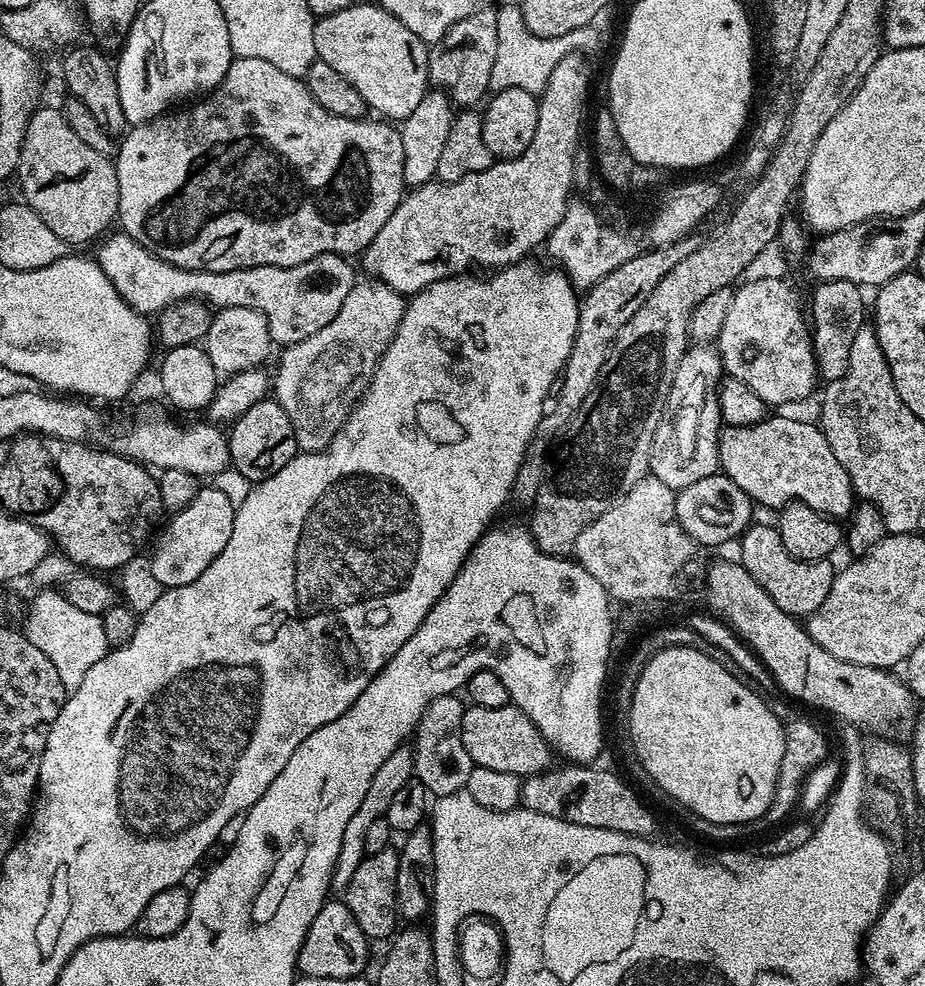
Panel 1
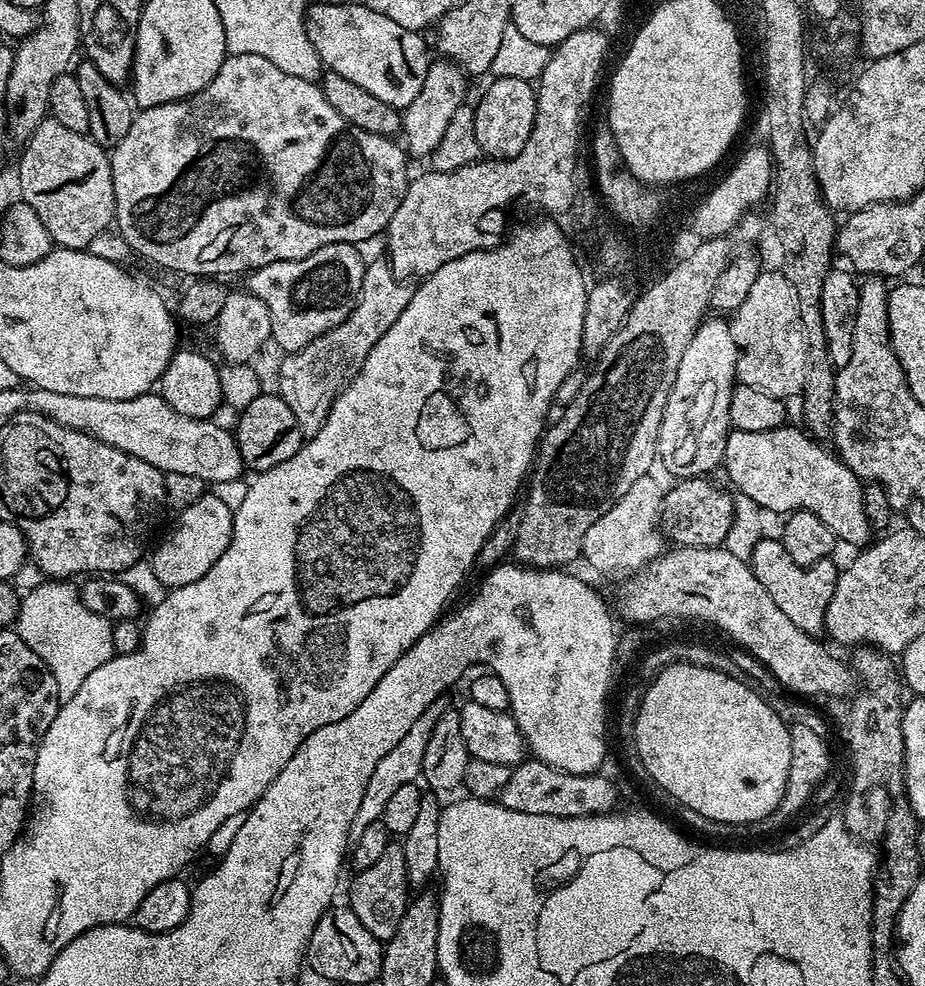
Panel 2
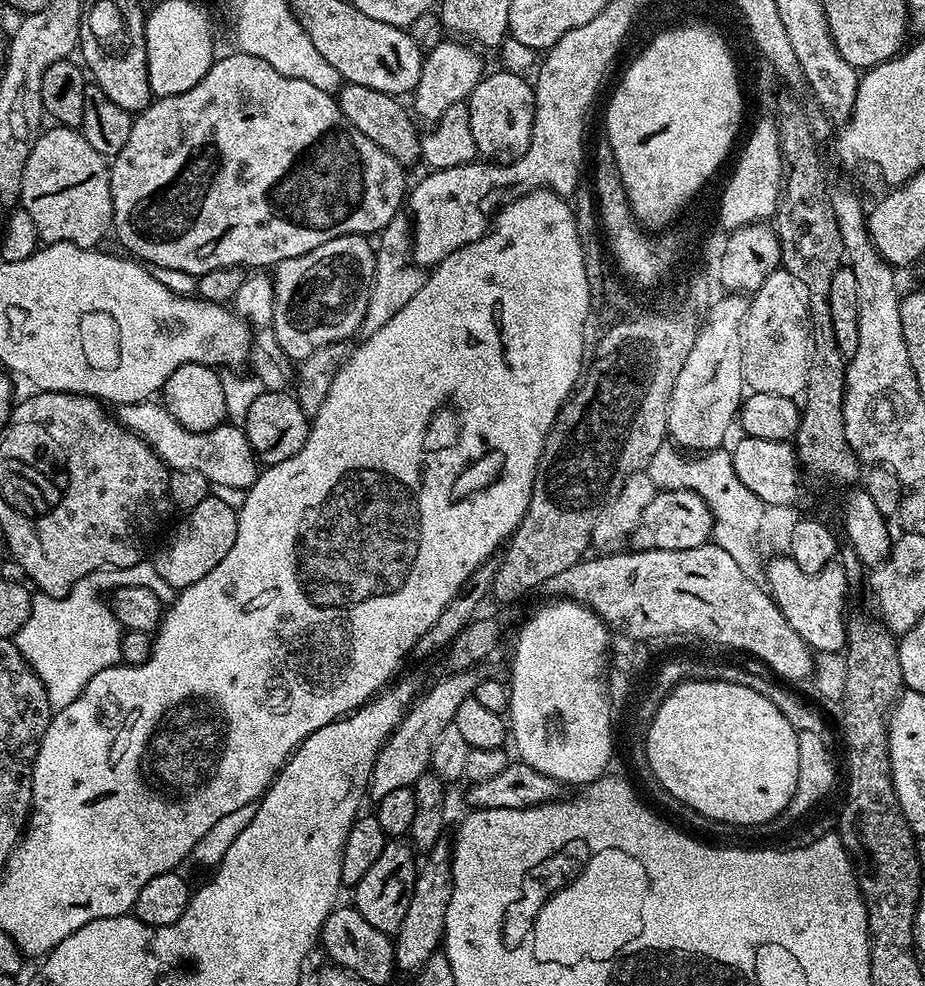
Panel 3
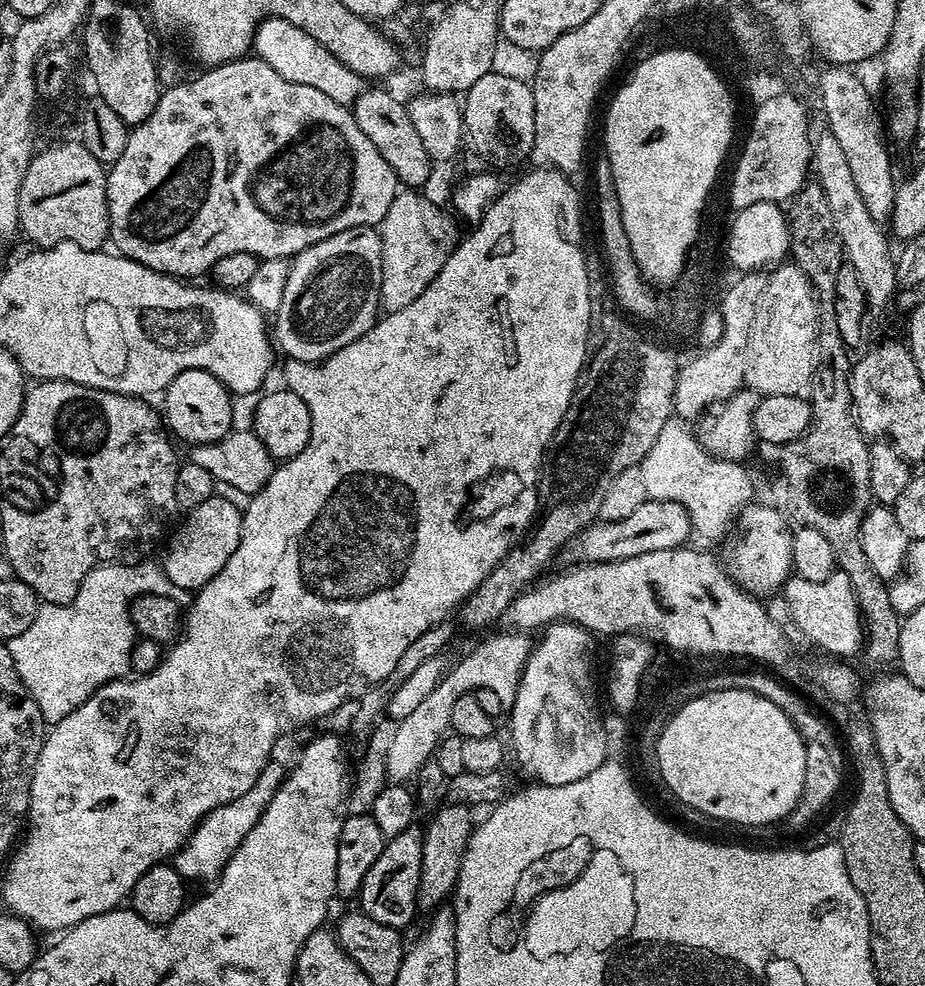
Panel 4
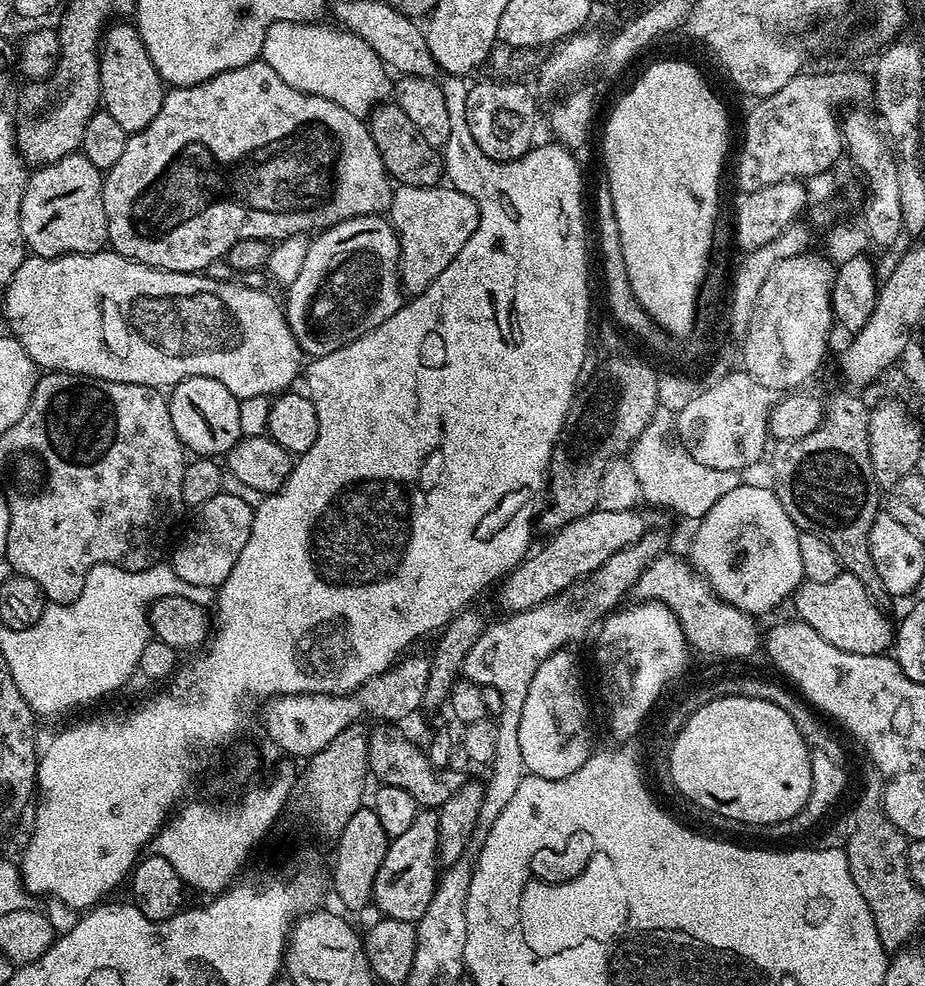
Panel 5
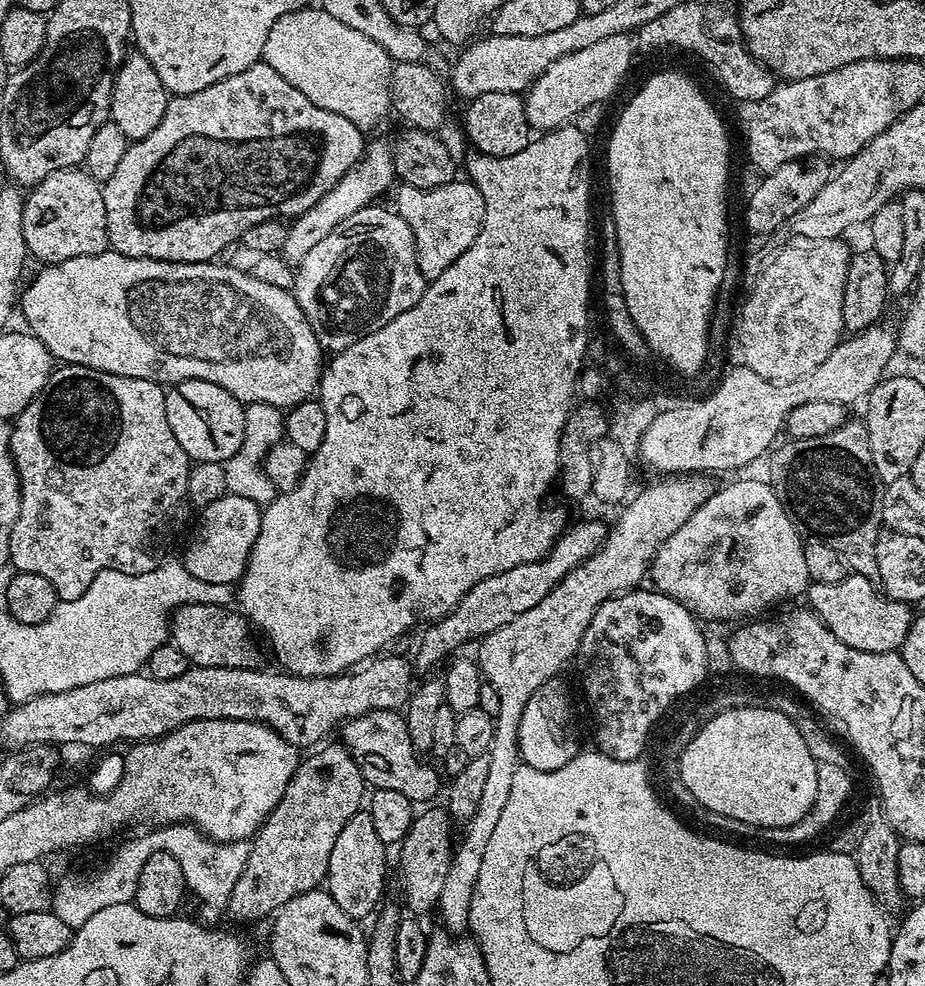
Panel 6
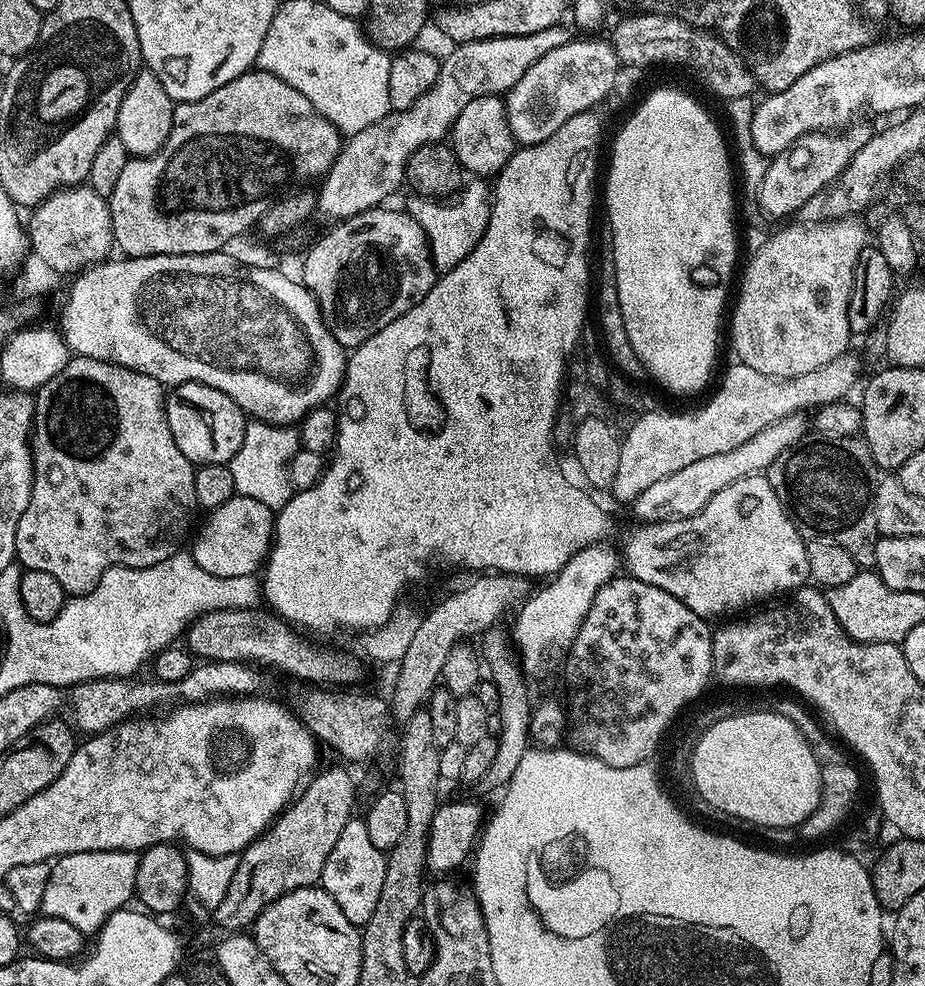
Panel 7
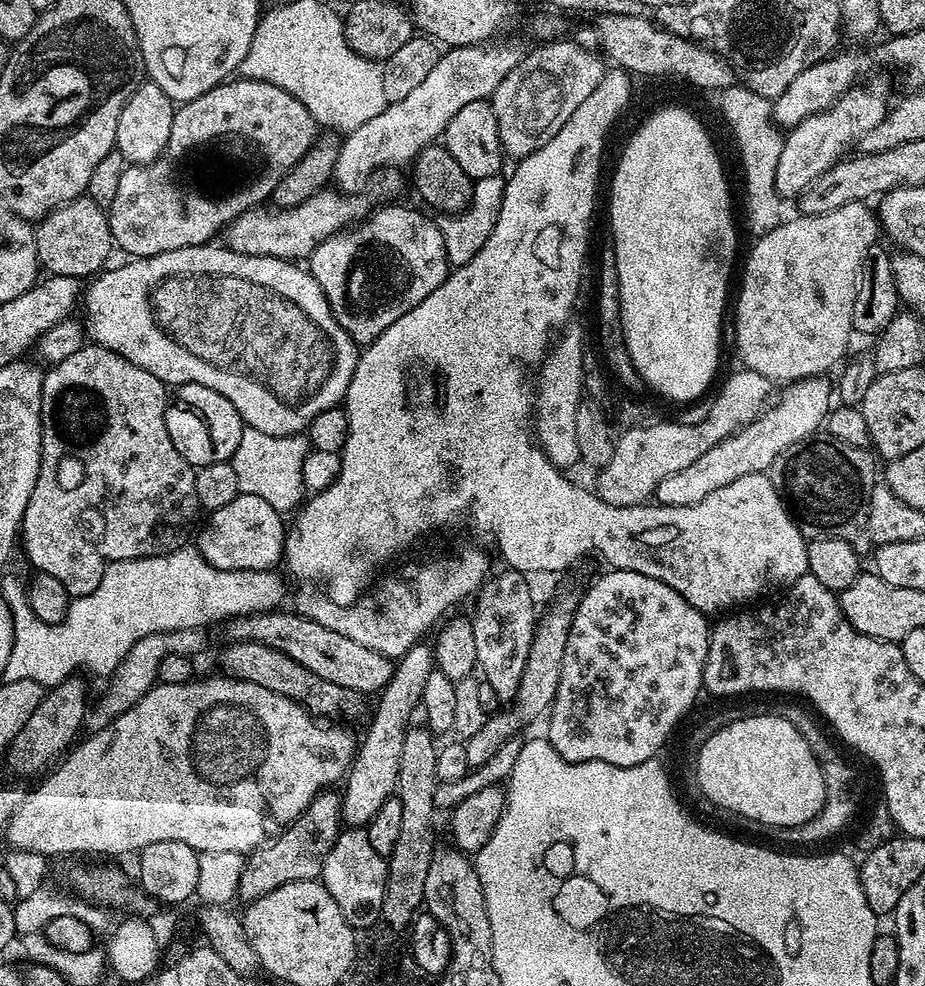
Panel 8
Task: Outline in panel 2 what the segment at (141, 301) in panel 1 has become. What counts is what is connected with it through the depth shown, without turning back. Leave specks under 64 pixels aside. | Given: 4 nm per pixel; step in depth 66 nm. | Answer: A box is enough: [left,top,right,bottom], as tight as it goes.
[247,244,366,353]

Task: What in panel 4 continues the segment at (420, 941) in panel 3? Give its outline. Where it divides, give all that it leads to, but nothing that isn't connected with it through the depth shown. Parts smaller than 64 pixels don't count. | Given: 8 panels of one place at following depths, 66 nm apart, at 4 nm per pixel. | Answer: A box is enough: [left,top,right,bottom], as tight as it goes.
[416,802,473,914]

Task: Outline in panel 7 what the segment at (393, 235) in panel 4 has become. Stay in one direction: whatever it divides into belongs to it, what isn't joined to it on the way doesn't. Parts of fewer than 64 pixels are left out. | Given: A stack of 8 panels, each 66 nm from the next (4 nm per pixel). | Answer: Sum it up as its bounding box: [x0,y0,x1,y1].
[406,178,492,273]

